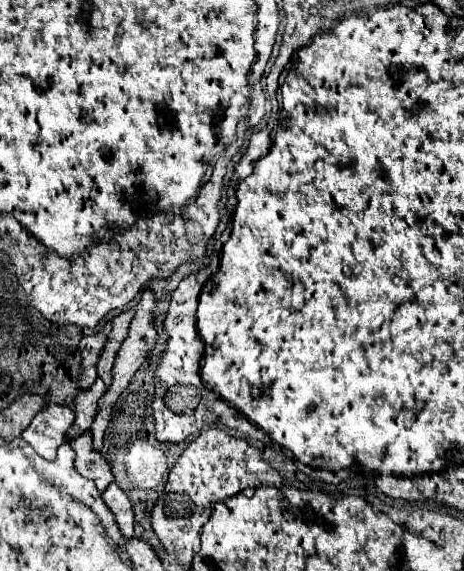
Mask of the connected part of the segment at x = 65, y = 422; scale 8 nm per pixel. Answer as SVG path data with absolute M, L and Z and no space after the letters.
M46 405L22 433L22 437L44 459L54 459L56 449L66 443L66 433L74 423L74 409L64 405Z

